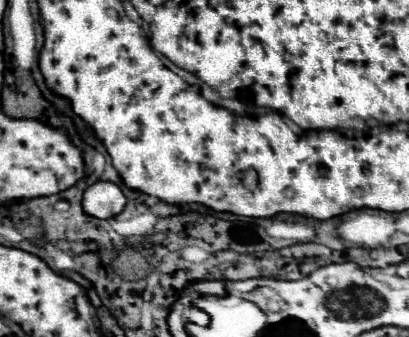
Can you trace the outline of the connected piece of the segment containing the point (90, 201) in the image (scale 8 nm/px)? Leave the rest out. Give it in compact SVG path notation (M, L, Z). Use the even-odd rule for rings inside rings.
M98 180L86 188L82 200L84 212L96 218L114 218L126 206L126 196L114 182Z

